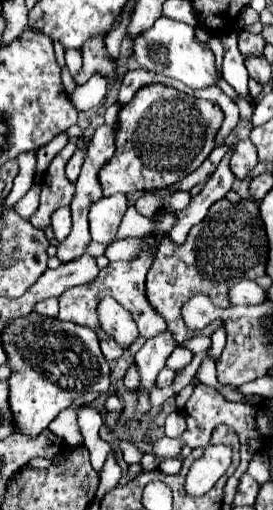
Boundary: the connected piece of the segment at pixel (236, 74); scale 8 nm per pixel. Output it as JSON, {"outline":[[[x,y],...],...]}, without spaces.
{"outline":[[[226,30],[218,34],[224,42],[224,64],[222,64],[222,74],[226,82],[242,96],[248,98],[248,72],[244,66],[244,56],[238,52],[238,42],[236,42],[236,30]]]}

